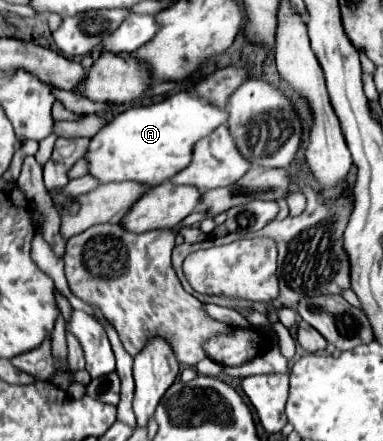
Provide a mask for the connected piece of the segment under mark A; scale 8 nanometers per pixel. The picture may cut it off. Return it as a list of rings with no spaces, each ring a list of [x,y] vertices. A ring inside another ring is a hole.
[[[179,92],[179,94],[165,98],[163,102],[151,104],[151,106],[127,108],[125,112],[117,114],[105,128],[101,128],[101,132],[97,132],[91,138],[91,144],[85,154],[85,160],[89,166],[87,174],[91,174],[101,184],[131,180],[137,184],[157,186],[157,184],[173,178],[181,168],[185,168],[189,164],[193,144],[197,140],[201,140],[201,136],[207,136],[209,132],[213,132],[213,128],[217,128],[217,124],[225,124],[225,110],[209,106],[207,100],[197,98],[193,92]]]

